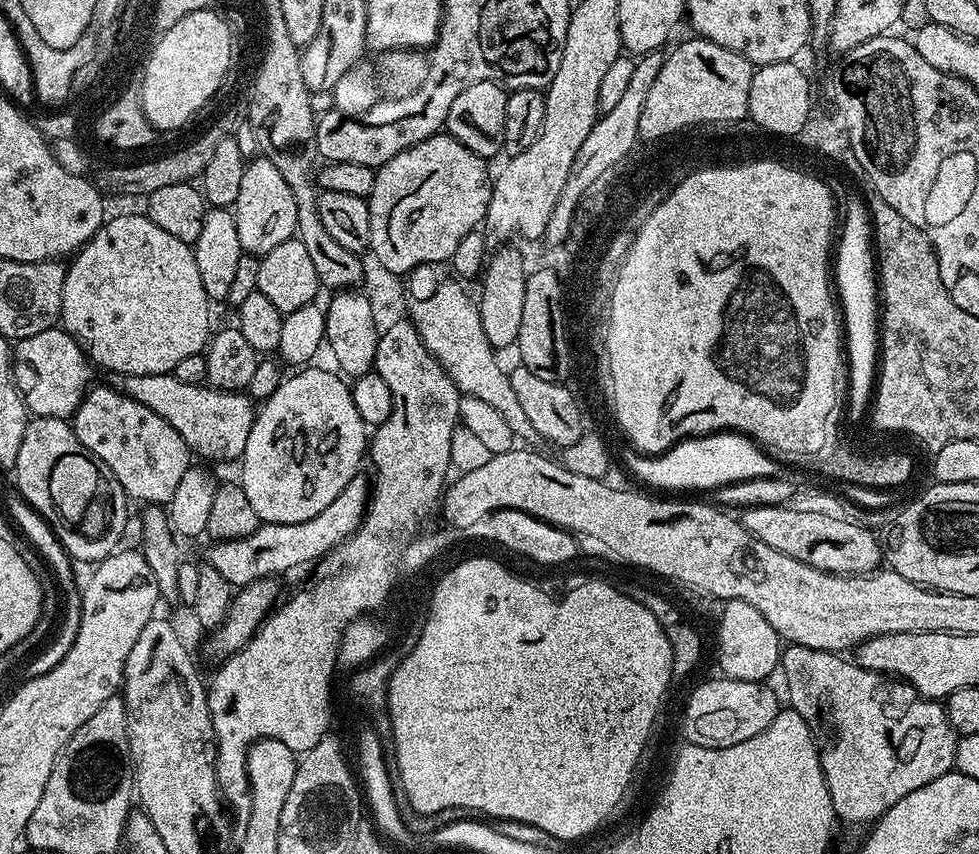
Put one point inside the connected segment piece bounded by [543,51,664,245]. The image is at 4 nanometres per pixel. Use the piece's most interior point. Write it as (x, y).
(617, 131)

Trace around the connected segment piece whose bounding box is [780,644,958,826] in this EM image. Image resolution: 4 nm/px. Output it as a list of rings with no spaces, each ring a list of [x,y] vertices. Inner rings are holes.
[[[788,644],[781,651],[780,668],[782,669],[782,673],[784,672],[784,684],[788,687],[788,700],[792,703],[789,704],[791,711],[802,714],[802,718],[808,723],[813,736],[818,741],[820,765],[824,771],[824,781],[828,787],[835,819],[839,823],[841,820],[844,824],[865,824],[865,826],[871,826],[880,819],[880,815],[886,809],[894,806],[894,802],[902,802],[902,798],[906,798],[906,794],[914,794],[914,790],[922,790],[922,786],[934,782],[934,778],[942,778],[947,772],[953,771],[958,734],[950,726],[947,707],[941,701],[918,698],[916,688],[913,684],[908,684],[905,680],[899,680],[897,676],[887,676],[884,672],[875,672],[869,668],[864,668],[855,659],[844,659],[848,658],[834,652],[814,650],[810,646]]]

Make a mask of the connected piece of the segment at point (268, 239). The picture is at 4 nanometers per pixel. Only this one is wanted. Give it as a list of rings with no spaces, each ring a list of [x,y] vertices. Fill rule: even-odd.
[[[253,158],[245,163],[242,190],[238,190],[234,215],[238,226],[238,242],[242,242],[245,253],[257,258],[296,236],[298,206],[294,202],[294,194],[290,194],[286,178],[282,178],[274,162],[267,158]]]

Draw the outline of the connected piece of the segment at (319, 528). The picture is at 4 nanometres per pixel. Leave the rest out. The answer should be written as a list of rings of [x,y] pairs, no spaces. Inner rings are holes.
[[[358,474],[344,487],[342,494],[322,510],[314,518],[306,518],[306,522],[293,524],[265,524],[254,530],[254,534],[246,534],[246,538],[237,540],[215,541],[206,556],[207,563],[212,565],[226,582],[234,586],[243,586],[275,577],[276,572],[288,572],[291,568],[300,568],[303,564],[315,565],[324,559],[333,548],[337,548],[342,541],[349,540],[358,530],[358,526],[368,511],[370,499],[370,480],[364,474]]]

